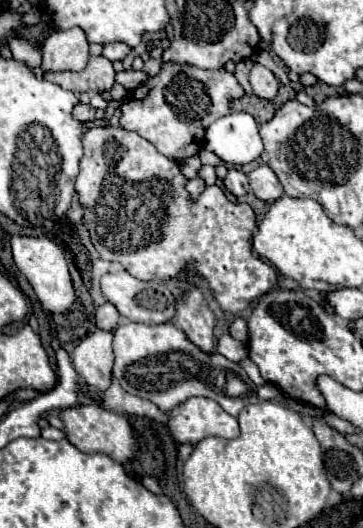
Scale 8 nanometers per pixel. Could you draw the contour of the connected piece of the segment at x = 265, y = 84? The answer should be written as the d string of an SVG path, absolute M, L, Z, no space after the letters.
M260 63L252 67L250 83L252 83L252 91L262 99L272 99L280 87L280 81L276 79L276 75Z

